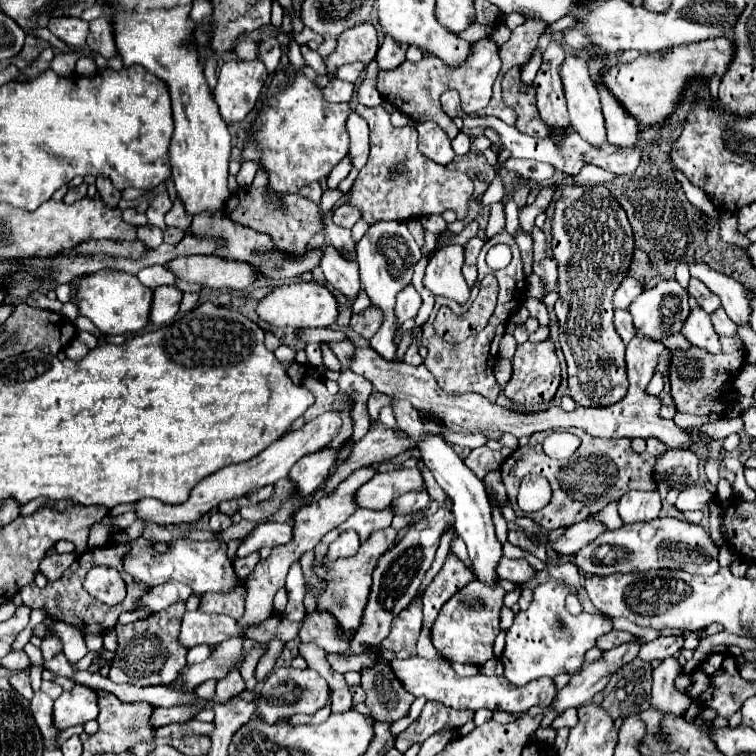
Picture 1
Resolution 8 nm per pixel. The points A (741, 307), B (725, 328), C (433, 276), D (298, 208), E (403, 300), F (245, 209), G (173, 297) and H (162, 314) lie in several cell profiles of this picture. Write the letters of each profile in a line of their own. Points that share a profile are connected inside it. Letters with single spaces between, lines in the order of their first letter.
A
B
C
D F
E
G H

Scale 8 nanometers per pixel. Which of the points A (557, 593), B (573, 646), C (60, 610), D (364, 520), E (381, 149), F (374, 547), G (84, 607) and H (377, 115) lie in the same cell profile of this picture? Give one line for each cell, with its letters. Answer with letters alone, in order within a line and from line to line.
A B
C G
D
E H
F

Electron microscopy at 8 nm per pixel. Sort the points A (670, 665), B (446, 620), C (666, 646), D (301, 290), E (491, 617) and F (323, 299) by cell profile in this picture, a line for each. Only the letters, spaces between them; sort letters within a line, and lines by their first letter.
A
B E
C
D F

